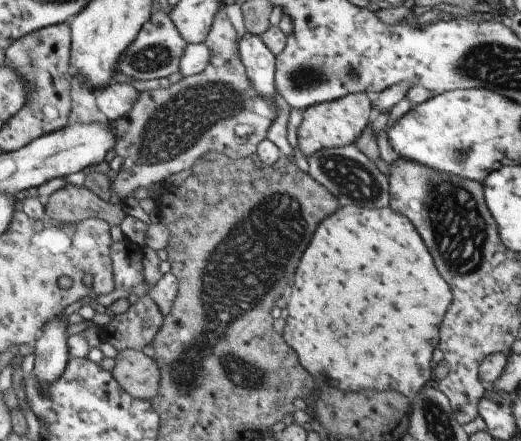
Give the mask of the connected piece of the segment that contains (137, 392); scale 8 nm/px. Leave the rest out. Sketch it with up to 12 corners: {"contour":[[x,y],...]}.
{"contour":[[118,353],[112,373],[124,391],[151,401],[161,389],[157,360]]}

